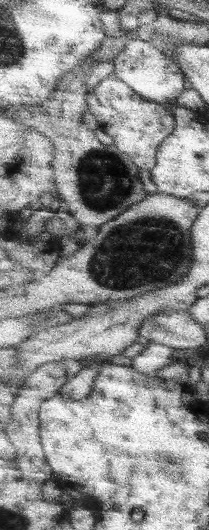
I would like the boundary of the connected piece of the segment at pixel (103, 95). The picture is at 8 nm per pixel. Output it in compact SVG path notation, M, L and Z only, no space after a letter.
M115 75L102 81L88 95L88 111L96 116L100 127L112 136L114 145L126 153L140 168L152 170L157 165L159 147L175 131L175 115L168 105L145 99L132 86Z

